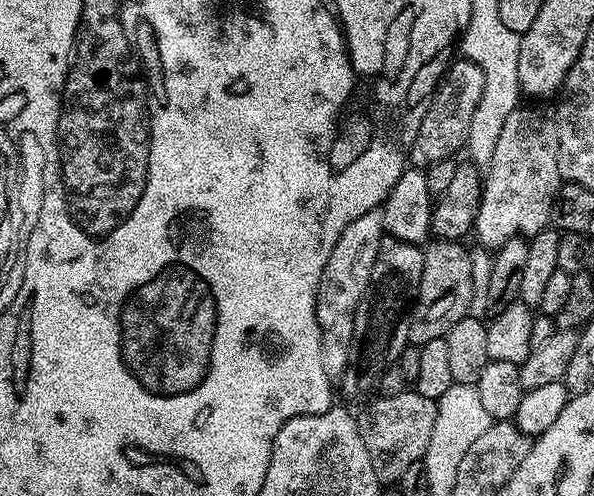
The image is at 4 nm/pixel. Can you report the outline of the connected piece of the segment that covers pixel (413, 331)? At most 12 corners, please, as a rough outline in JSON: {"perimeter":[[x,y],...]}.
{"perimeter":[[423,248],[408,342],[445,338],[470,309],[472,251]]}

